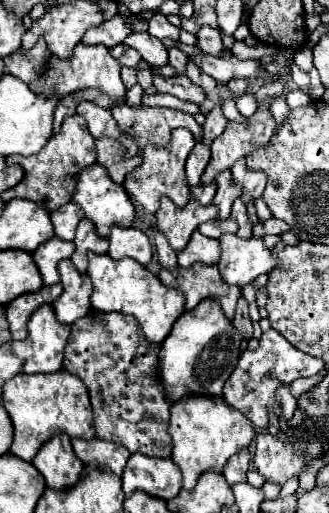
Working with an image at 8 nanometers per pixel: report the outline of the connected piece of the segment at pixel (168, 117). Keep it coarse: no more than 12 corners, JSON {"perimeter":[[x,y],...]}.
{"perimeter":[[112,106],[138,148],[166,146],[170,132],[202,126],[192,114],[160,106]]}

